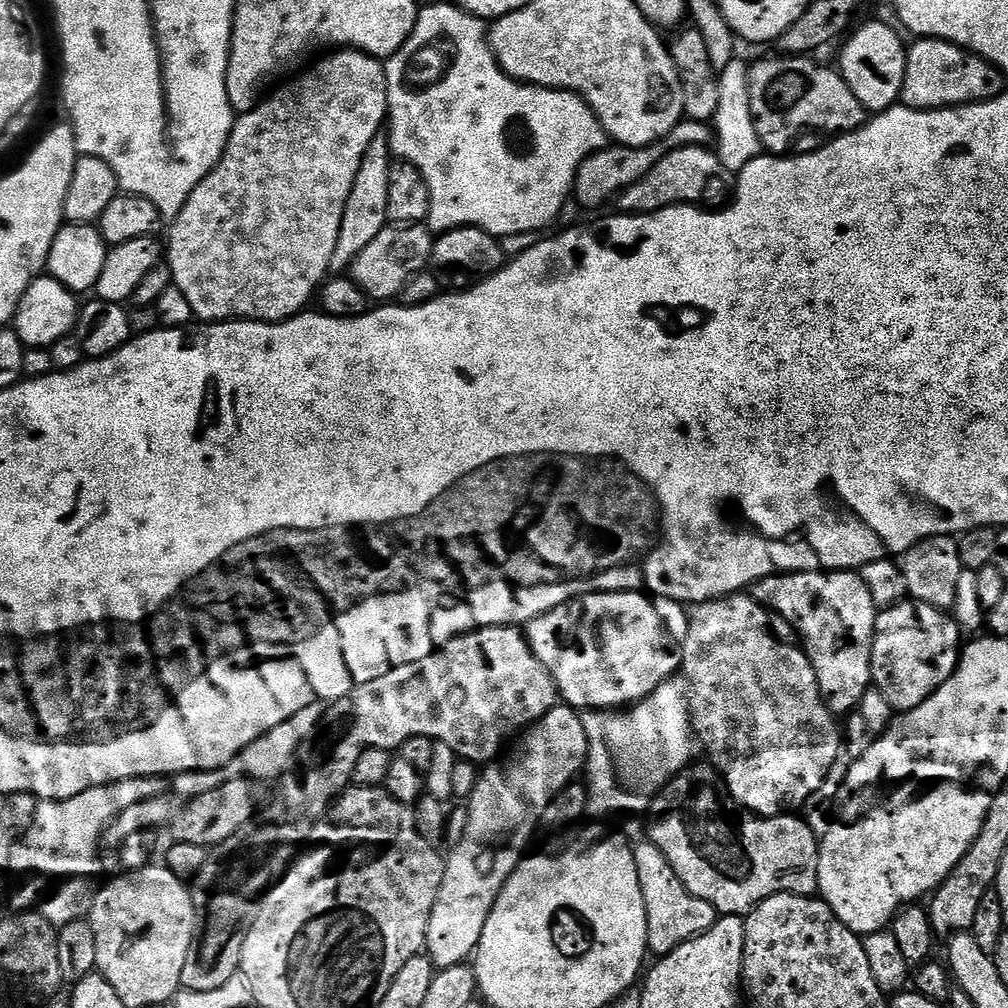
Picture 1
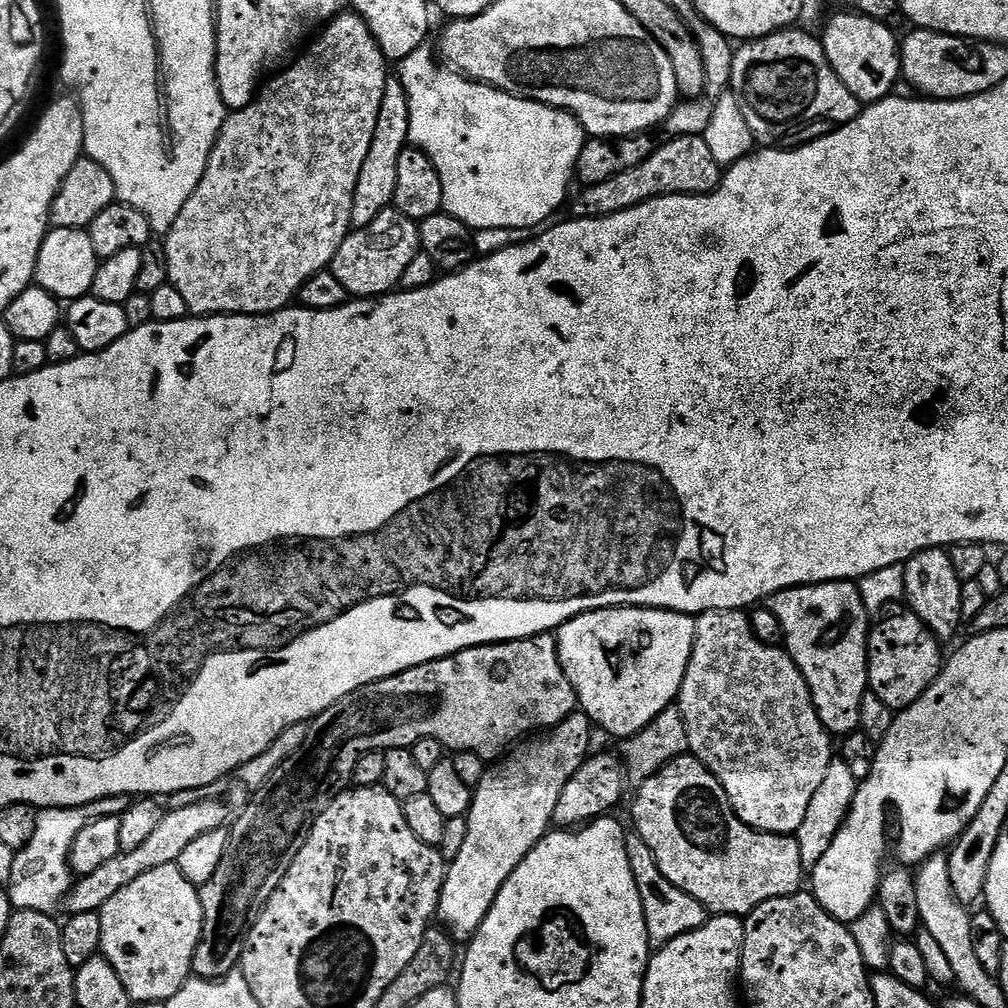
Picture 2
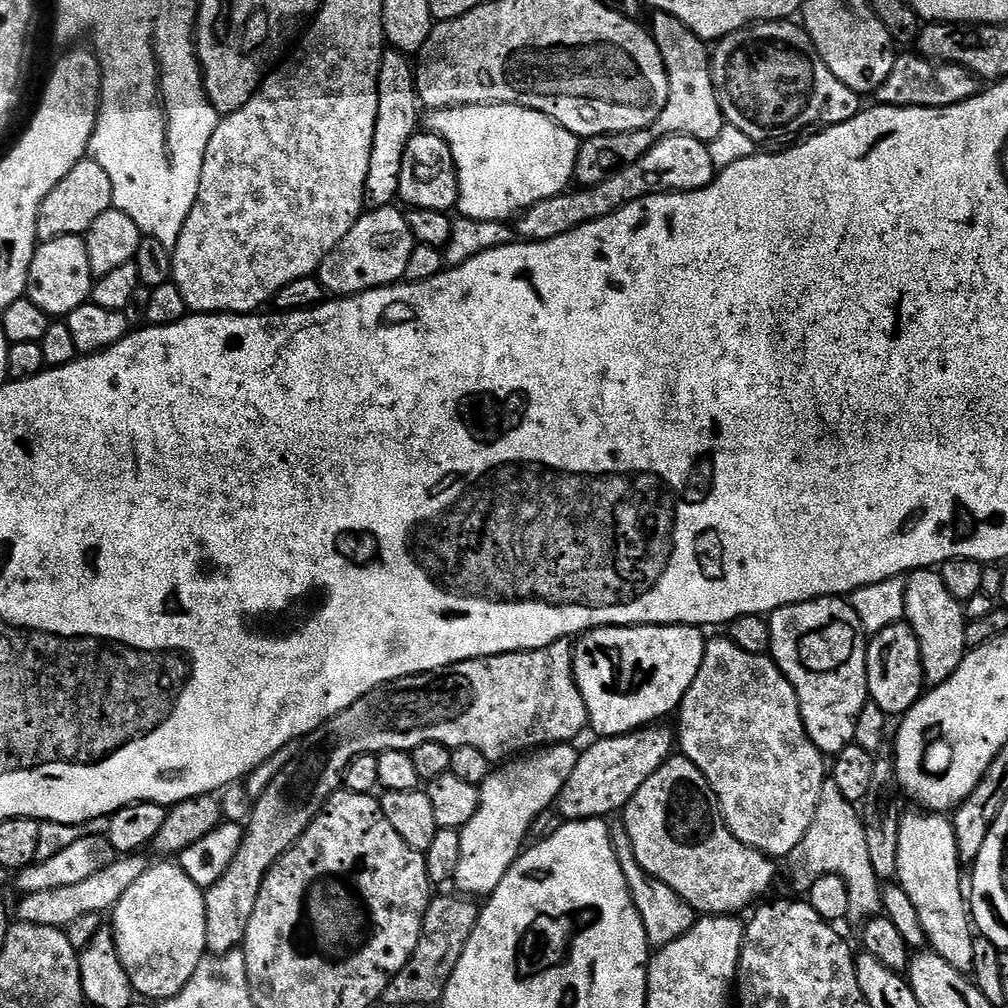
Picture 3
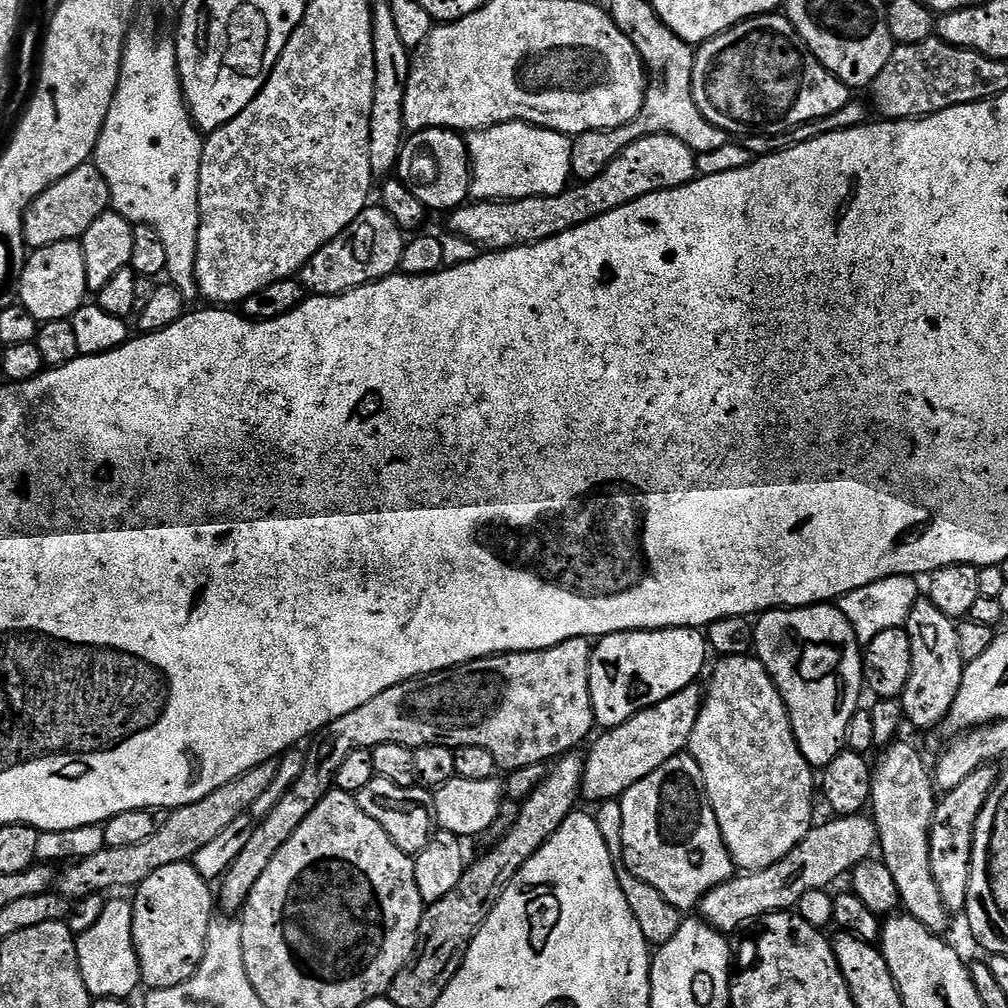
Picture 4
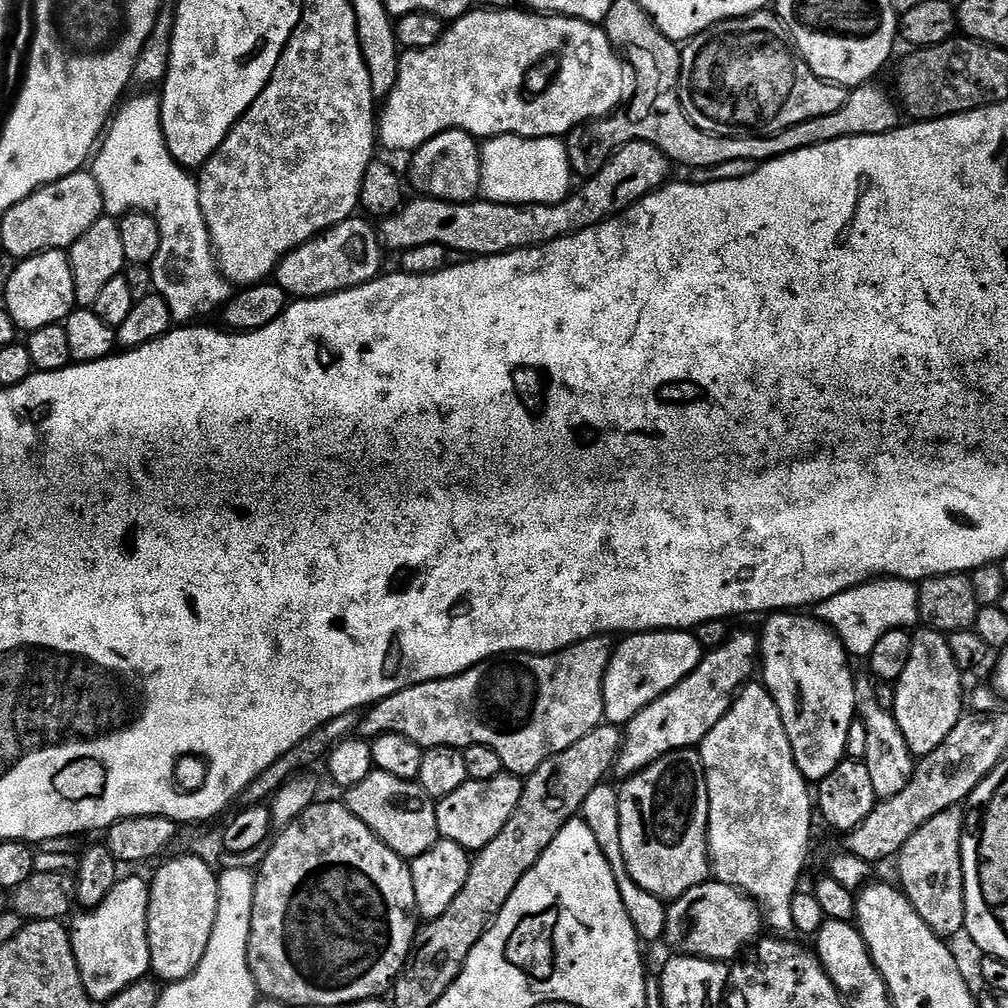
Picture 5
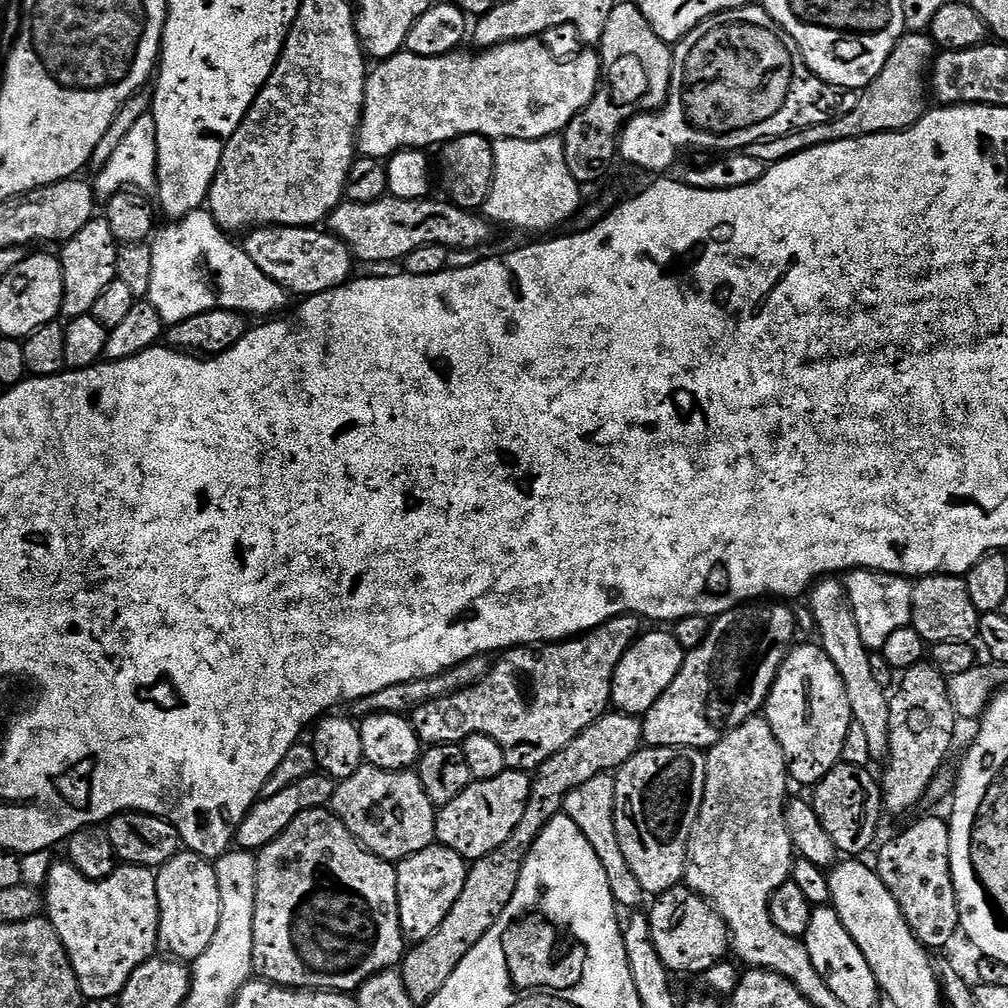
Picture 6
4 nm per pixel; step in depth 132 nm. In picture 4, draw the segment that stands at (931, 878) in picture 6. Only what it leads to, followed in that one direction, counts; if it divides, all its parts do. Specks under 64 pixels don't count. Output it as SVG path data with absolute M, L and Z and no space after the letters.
M984 764L978 770L974 770L970 778L958 782L954 790L943 793L939 797L936 813L932 819L932 829L928 835L930 866L934 874L934 882L938 882L938 894L942 894L942 902L952 914L963 913L968 907L974 830L978 822L978 814L982 814L982 806L986 806L998 779L997 769L994 769L992 764Z

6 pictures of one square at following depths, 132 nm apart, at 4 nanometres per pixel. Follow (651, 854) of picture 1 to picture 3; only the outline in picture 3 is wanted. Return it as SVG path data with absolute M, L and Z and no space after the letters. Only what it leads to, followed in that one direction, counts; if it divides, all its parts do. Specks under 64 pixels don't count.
M616 822L616 825L613 823L610 831L618 866L622 866L622 874L626 878L626 886L630 890L634 906L642 918L642 926L646 926L649 949L659 950L670 946L670 942L678 942L678 938L685 936L696 924L696 909L691 908L677 892L670 890L666 882L654 878L649 872L642 870L642 866L638 866L638 858L634 858L634 842L630 842L630 834L623 822Z

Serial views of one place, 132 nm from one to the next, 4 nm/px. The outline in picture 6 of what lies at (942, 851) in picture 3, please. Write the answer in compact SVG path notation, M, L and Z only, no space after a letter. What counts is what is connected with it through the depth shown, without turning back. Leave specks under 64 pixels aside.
M825 578L816 581L810 589L812 596L812 620L820 631L818 643L825 654L834 662L834 667L846 686L846 698L850 698L850 710L855 723L862 726L866 734L873 761L880 762L888 755L890 746L890 699L889 693L877 685L870 667L872 652L862 642L858 634L858 622L854 622L854 610L848 601L848 592L844 589L844 580Z

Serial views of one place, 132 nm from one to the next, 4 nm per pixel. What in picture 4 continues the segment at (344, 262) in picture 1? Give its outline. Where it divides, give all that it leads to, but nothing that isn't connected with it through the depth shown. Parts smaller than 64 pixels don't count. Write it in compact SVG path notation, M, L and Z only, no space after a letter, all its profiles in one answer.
M373 3L372 33L374 34L374 110L370 110L370 170L373 177L384 178L395 169L400 160L400 148L406 139L404 103L410 49L404 45L402 37L398 34L391 3Z

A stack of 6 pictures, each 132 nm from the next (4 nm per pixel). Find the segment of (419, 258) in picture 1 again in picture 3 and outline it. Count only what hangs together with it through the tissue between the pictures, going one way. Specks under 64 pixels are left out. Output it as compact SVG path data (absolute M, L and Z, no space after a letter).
M396 206L372 208L356 219L346 238L342 238L320 264L318 279L325 293L336 298L358 296L404 280L406 262L410 262L410 254L417 242L414 234L410 234L407 215L398 209Z

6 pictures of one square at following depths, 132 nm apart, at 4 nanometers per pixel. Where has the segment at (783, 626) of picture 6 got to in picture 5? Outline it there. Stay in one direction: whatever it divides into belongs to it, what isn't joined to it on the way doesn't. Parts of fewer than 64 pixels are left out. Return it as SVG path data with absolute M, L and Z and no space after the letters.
M733 631L731 635L729 635L728 641L722 646L718 646L717 648L705 651L700 657L698 666L690 675L687 676L687 678L685 678L682 682L678 682L678 686L674 686L666 694L662 694L660 697L658 697L658 699L656 699L653 704L642 709L641 712L639 712L633 720L628 721L626 727L623 729L624 741L622 742L622 750L620 751L620 753L618 754L618 758L616 759L616 767L614 769L615 775L620 775L620 778L635 776L637 772L641 772L643 768L645 768L646 766L650 766L655 762L655 760L657 760L658 758L662 758L666 754L676 752L679 748L695 749L697 746L699 746L706 738L706 734L710 734L710 730L714 730L714 726L718 726L718 722L730 710L730 706L736 701L736 695L739 694L741 688L744 687L745 683L753 679L752 671L754 671L755 668L757 671L759 656L760 641L758 639L757 633L754 634L752 632Z

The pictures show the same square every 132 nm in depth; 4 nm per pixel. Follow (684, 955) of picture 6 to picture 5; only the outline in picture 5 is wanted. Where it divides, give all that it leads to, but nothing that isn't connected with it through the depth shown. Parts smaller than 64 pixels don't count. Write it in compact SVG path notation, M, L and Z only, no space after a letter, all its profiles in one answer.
M709 878L668 904L664 940L676 954L732 962L748 943L751 945L761 935L760 924L762 928L762 908L752 896L718 879Z

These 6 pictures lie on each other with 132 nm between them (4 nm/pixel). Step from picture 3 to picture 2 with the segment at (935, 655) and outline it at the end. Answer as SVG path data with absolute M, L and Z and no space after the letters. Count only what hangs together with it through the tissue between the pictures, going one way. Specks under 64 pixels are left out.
M931 548L914 554L904 565L904 573L906 574L904 600L912 607L909 608L911 615L917 616L937 640L947 642L954 639L956 631L962 627L962 590L960 589L962 581L958 578L958 574L954 574L954 565L950 563L947 551L942 548Z

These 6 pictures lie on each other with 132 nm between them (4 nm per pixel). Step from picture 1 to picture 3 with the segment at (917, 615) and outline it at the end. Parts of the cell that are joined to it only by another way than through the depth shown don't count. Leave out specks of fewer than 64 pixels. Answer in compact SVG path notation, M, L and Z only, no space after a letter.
M901 622L875 633L868 645L868 694L871 703L882 706L890 718L900 718L919 702L925 688L922 654L911 626Z

